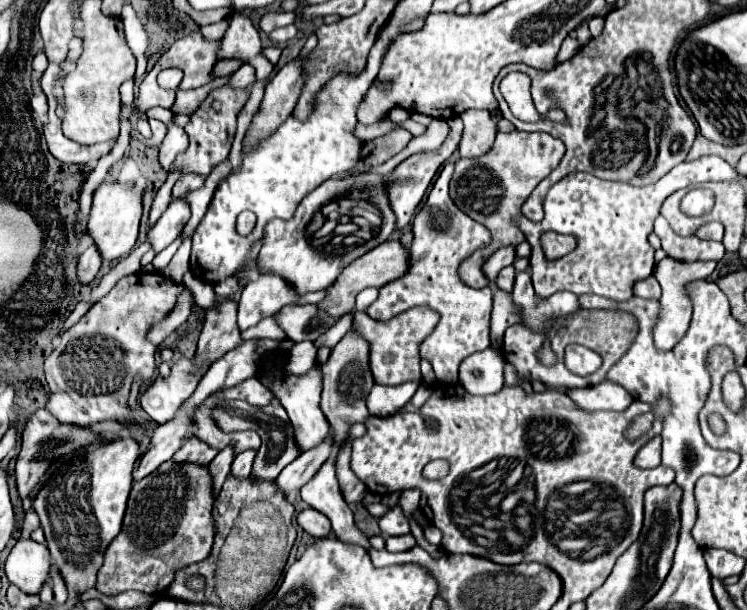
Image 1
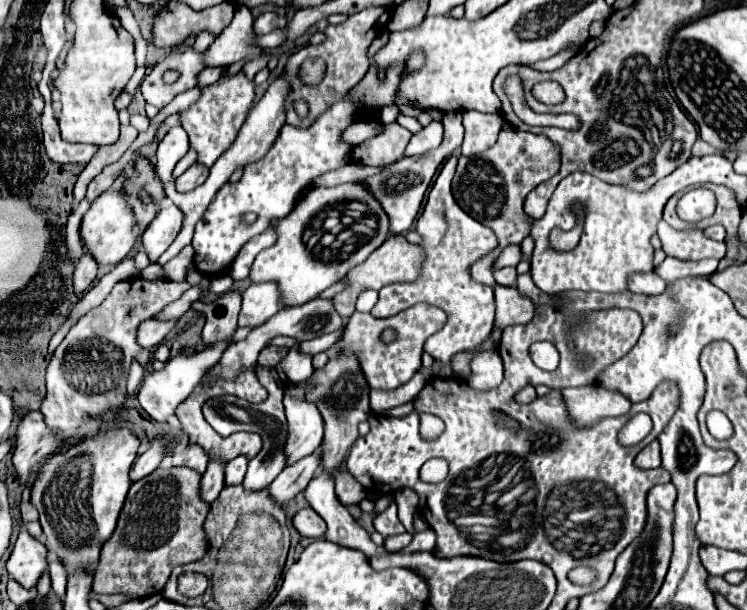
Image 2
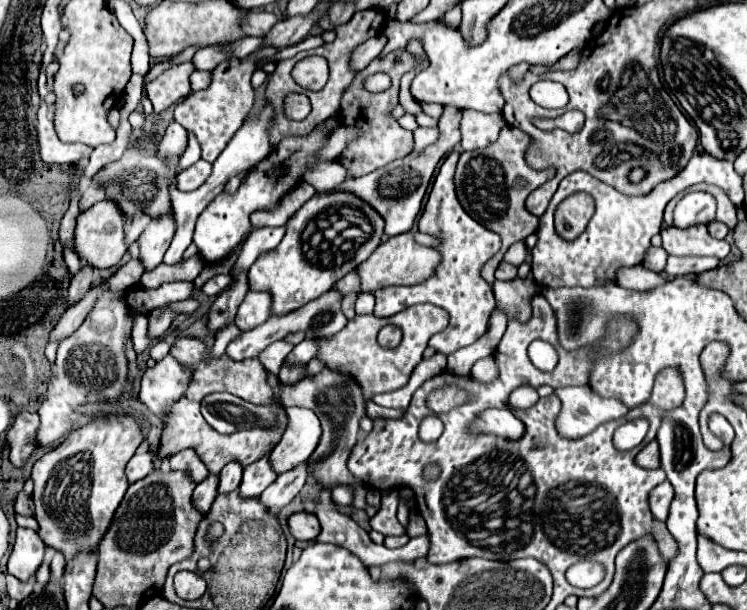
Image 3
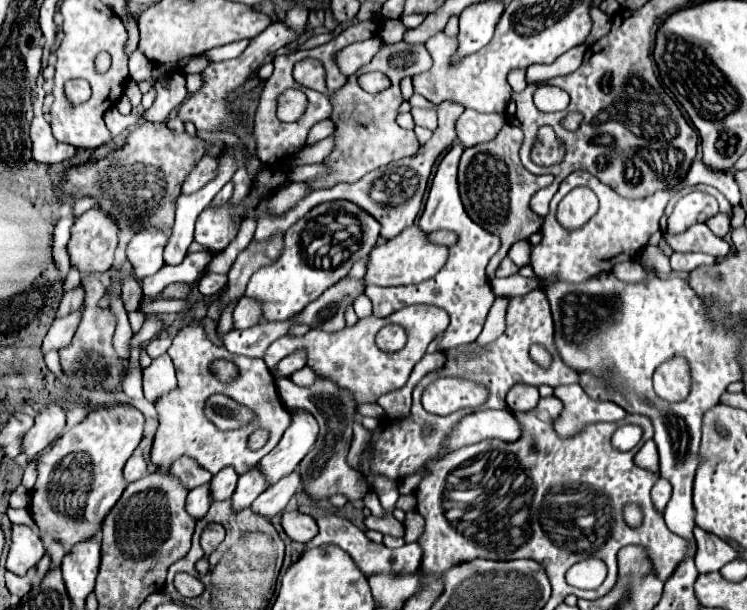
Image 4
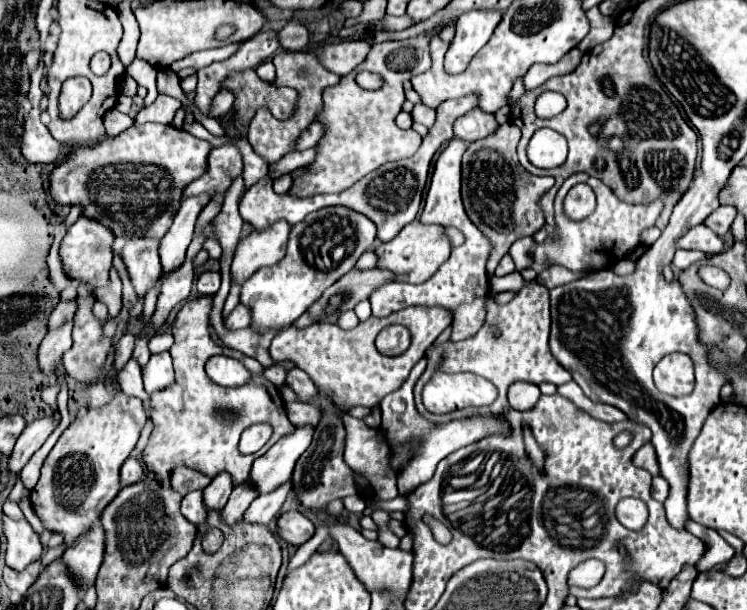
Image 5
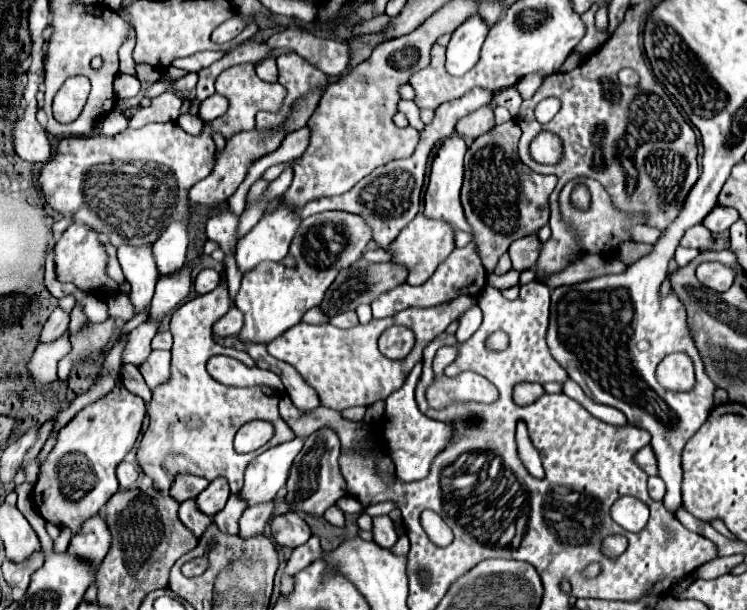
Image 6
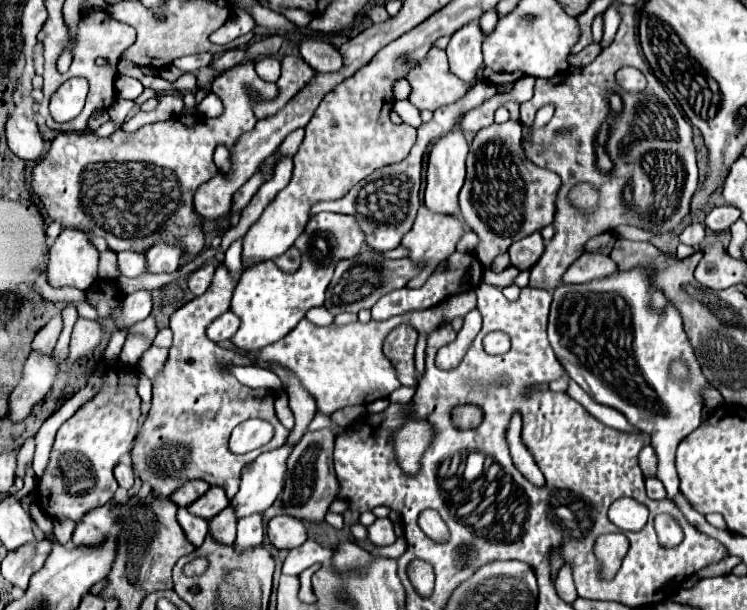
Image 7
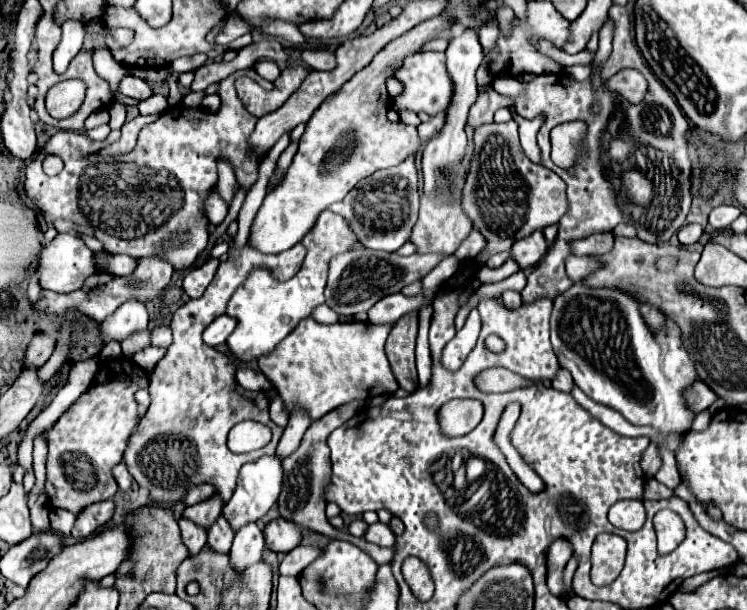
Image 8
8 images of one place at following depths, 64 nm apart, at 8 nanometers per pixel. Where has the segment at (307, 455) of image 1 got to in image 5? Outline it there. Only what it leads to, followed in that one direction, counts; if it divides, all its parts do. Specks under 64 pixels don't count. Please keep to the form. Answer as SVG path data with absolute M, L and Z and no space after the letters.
M292 482L282 484L276 492L268 494L268 496L256 498L248 506L248 510L244 512L244 522L248 522L248 524L268 524L272 518L278 516L278 510L284 504L290 490L292 490Z

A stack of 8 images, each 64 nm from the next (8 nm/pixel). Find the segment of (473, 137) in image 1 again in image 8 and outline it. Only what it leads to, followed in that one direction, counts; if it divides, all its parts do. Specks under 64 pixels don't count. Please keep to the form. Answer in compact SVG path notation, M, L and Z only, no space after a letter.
M486 88L484 92L478 94L478 100L472 104L468 114L468 124L476 128L480 124L493 122L494 112L502 106L512 106L512 102L506 96L500 96L496 90Z

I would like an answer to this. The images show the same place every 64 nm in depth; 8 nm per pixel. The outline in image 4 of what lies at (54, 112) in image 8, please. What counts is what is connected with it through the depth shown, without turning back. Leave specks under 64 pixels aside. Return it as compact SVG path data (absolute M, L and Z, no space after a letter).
M68 80L64 84L64 92L66 92L66 100L74 106L86 102L92 94L90 84L86 80Z

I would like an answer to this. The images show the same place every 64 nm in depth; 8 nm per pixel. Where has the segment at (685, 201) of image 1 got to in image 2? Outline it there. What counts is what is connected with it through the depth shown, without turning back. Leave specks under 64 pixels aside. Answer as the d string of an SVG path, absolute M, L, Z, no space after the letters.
M682 196L676 206L676 214L680 220L696 224L708 216L712 216L716 210L716 198L714 196Z

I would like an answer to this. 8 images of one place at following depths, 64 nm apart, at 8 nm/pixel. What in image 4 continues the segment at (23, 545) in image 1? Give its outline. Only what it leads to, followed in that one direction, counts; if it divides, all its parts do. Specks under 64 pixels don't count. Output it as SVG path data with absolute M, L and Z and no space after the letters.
M12 524L12 544L8 550L6 568L14 574L24 576L32 566L40 562L42 556L44 556L44 546L38 534L28 526Z

